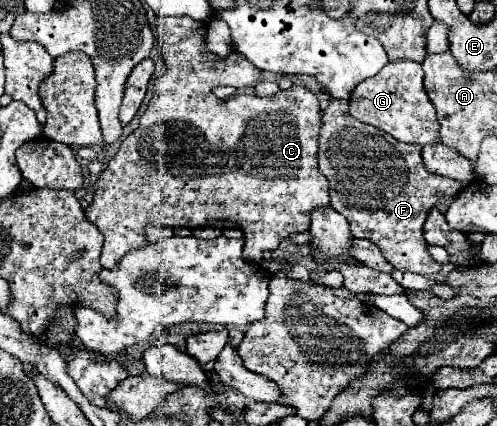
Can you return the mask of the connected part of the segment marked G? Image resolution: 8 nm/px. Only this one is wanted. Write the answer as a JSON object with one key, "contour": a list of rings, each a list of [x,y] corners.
{"contour":[[[413,61],[389,63],[375,77],[359,83],[351,93],[349,113],[357,121],[369,123],[403,143],[431,145],[439,141],[439,121],[423,89],[423,69]]]}

